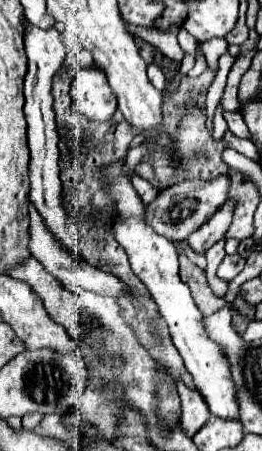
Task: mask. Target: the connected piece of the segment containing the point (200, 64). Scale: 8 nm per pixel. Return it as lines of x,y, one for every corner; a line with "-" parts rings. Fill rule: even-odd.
198,42
198,52
195,57
195,65
193,69
187,74
188,77
197,77
208,68
201,45
202,44

